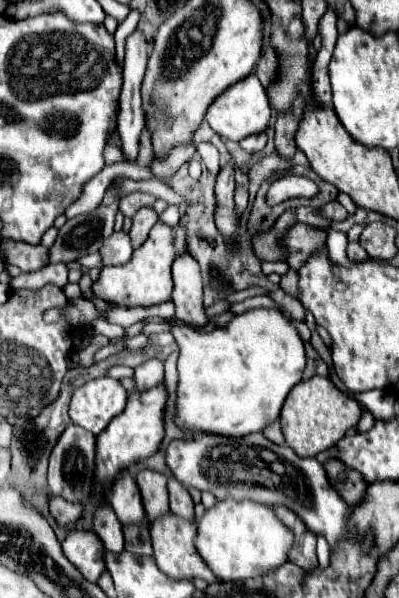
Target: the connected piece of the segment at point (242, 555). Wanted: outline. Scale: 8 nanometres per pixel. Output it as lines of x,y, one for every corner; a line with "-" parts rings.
218,501
204,513
198,523
196,549
208,567
222,581
240,581
250,577
262,577
280,565
288,563
288,553
294,545
292,529
286,527
272,507
256,501

